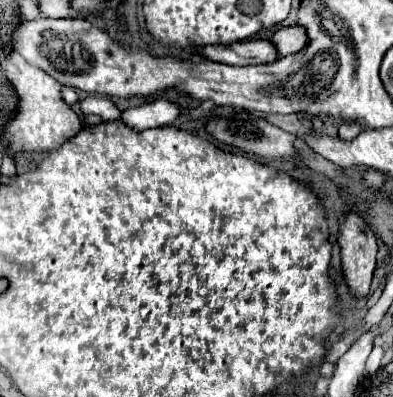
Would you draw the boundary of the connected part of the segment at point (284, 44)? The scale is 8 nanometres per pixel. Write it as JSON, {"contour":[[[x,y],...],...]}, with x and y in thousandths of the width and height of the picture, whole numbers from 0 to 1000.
{"contour":[[[740,65],[740,71],[710,71],[690,91],[690,106],[695,106],[700,126],[705,126],[705,141],[720,146],[720,141],[735,141],[735,136],[761,131],[776,116],[781,91],[771,86],[771,71]]]}

